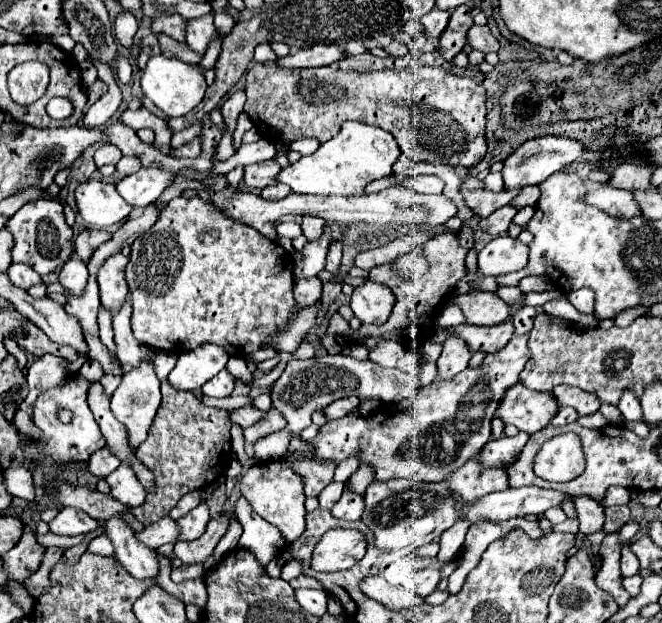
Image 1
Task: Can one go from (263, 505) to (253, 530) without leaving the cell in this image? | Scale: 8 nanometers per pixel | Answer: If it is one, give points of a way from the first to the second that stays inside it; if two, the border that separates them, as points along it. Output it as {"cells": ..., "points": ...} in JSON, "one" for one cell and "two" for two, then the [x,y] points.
{"cells":"two","points":[[243,496],[262,519],[265,519],[280,530],[287,544]]}

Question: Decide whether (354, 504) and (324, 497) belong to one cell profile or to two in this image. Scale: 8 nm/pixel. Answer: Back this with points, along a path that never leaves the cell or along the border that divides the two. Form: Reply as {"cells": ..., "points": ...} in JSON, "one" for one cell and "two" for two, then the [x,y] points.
{"cells":"two","points":[[331,510],[332,507],[334,507],[334,505],[336,505],[336,503],[340,500],[341,494],[344,493],[344,489],[346,487]]}

